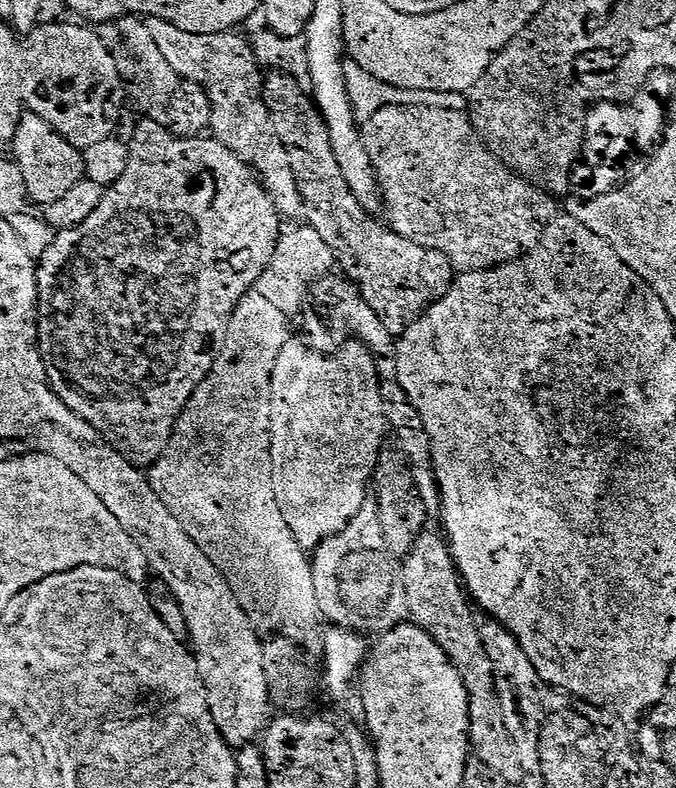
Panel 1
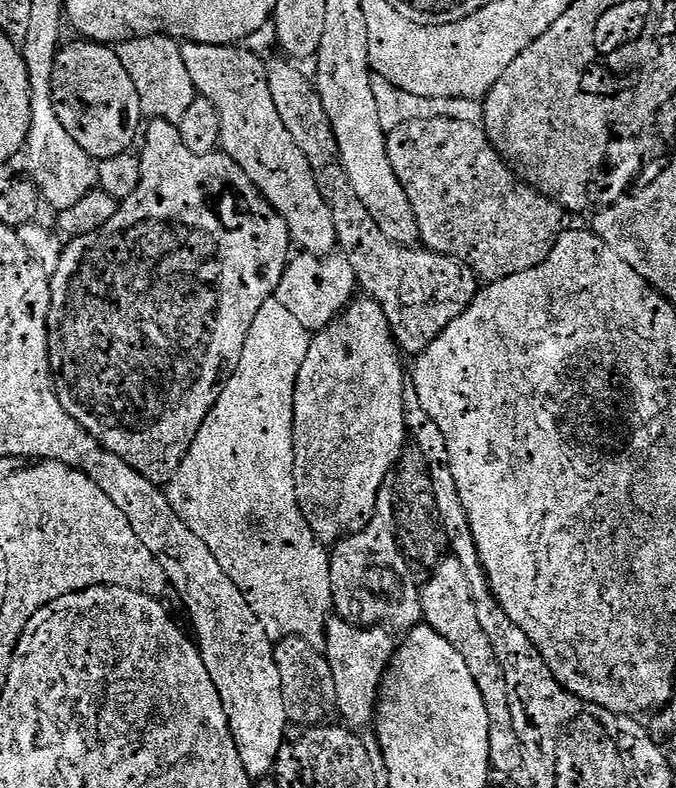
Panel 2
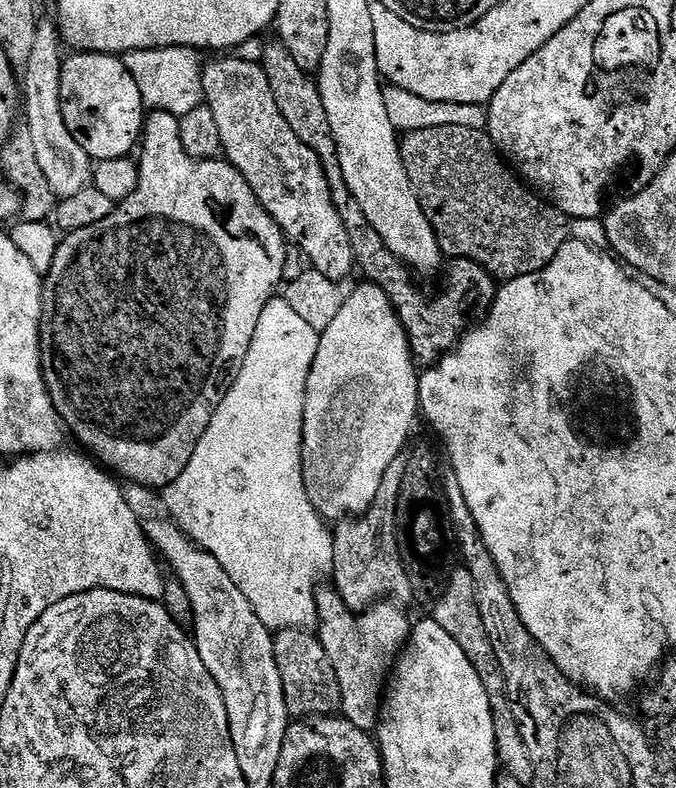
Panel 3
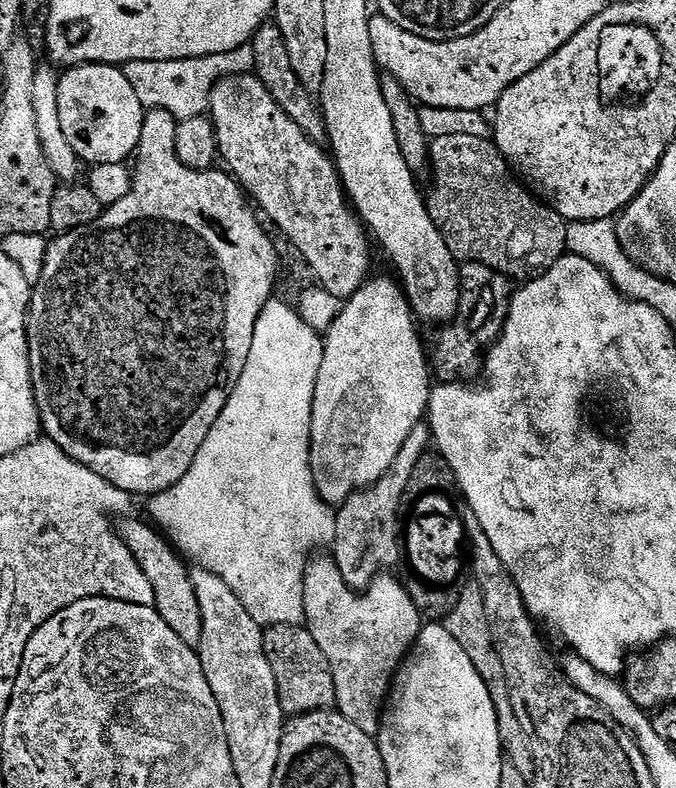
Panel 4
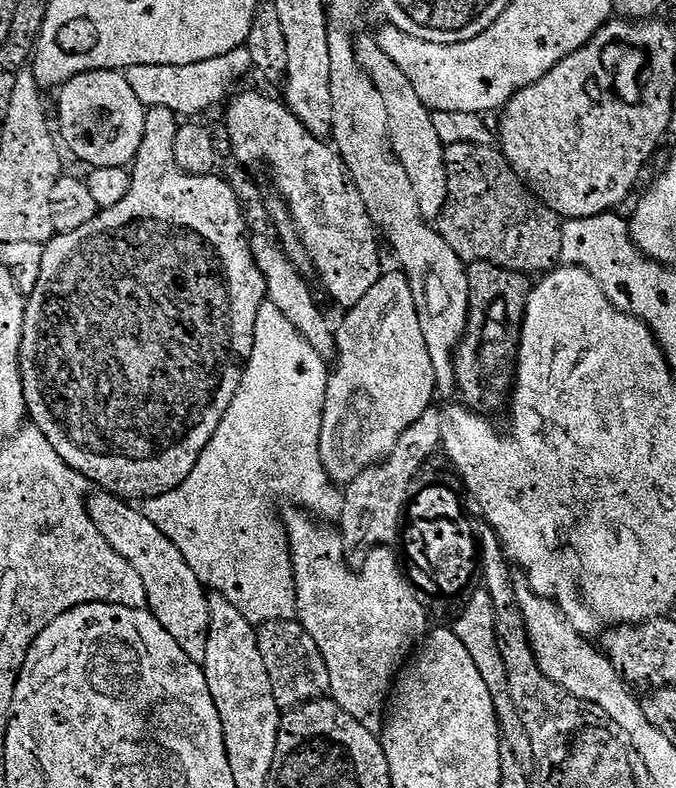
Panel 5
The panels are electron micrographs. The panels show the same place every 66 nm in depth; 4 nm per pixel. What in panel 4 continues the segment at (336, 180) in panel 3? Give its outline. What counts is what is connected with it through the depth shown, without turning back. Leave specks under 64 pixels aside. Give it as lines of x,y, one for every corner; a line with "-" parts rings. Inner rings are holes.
265,24
253,36
251,48
256,56
256,75
270,90
270,94
278,102
278,106
312,141
319,144
325,143
328,137
328,126
325,122
323,109
317,97
315,100
303,85
305,84
303,77
294,70
283,32
276,24

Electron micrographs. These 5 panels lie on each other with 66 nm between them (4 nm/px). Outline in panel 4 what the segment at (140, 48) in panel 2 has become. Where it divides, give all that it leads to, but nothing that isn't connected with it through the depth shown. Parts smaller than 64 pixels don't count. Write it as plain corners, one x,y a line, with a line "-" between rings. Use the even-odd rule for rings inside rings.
215,56
202,59
134,62
123,67
122,74
132,83
134,94
141,99
147,111
166,110
177,121
203,117
213,105
212,96
223,77
221,61

